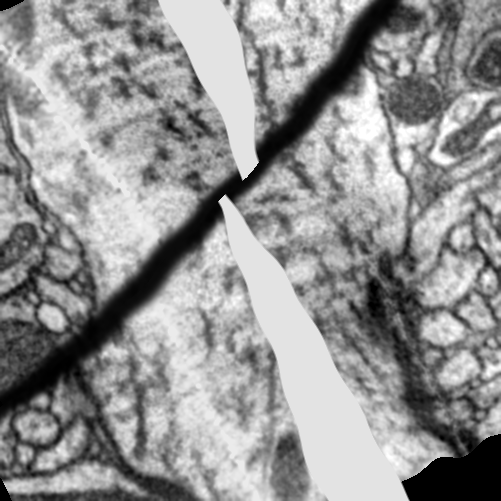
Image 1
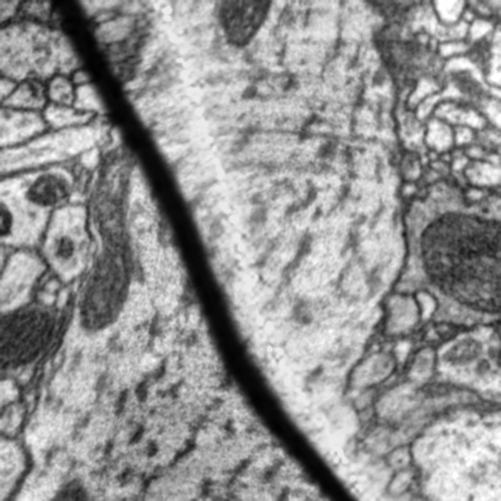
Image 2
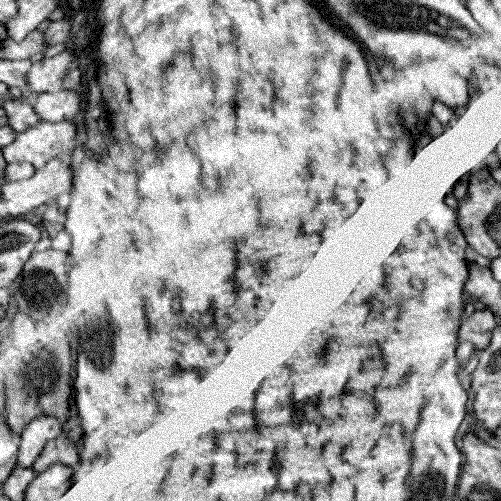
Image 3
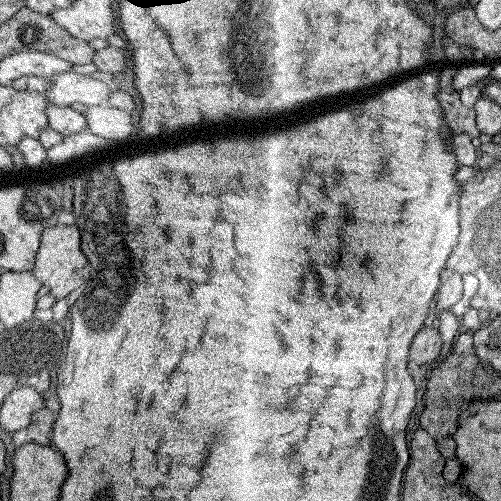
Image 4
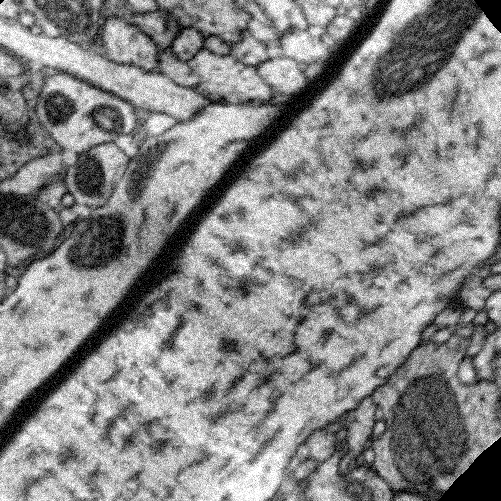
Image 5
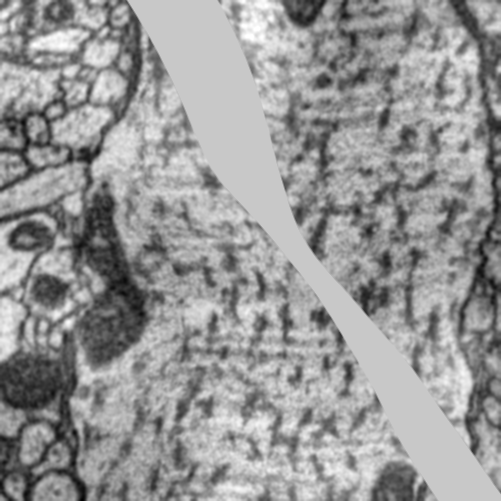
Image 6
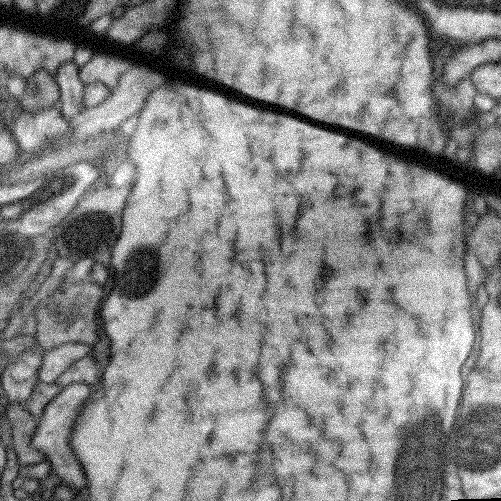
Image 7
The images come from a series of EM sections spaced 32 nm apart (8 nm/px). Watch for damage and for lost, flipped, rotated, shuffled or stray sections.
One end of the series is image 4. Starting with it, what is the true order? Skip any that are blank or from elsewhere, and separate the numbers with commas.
4, 2, 6, 5, 3, 1, 7

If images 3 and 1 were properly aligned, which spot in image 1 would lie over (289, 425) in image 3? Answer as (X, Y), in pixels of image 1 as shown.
(203, 114)

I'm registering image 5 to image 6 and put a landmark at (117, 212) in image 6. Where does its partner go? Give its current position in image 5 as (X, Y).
(178, 155)

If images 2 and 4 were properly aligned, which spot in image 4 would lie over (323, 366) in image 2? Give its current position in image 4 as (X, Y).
(392, 328)

